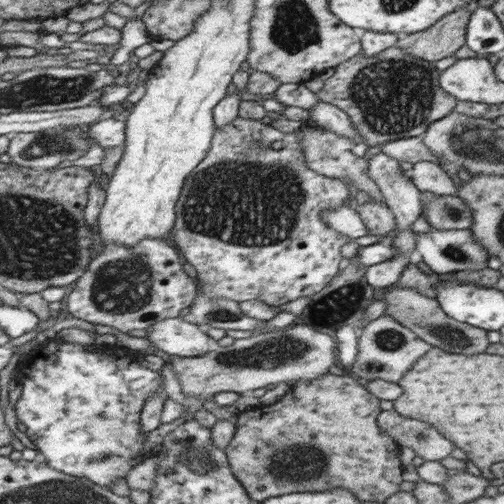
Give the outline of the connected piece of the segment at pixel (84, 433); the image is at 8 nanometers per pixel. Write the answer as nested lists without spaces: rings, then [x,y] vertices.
[[[57,338],[32,348],[16,376],[22,391],[15,412],[16,420],[26,426],[25,433],[36,445],[42,462],[64,474],[91,480],[110,490],[114,479],[125,479],[128,471],[137,465],[132,459],[143,449],[148,437],[142,424],[144,404],[151,397],[168,392],[168,376],[157,372],[156,368],[148,368],[138,356],[139,352],[135,356],[127,354],[130,352],[119,343],[115,346],[98,344],[94,350],[88,350],[84,344],[62,342]]]

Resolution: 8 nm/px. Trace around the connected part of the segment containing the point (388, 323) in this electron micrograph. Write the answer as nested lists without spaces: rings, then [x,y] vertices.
[[[380,316],[370,321],[358,332],[358,355],[355,363],[347,370],[351,375],[360,376],[367,381],[384,380],[385,382],[398,383],[400,378],[412,368],[412,364],[424,356],[432,346],[421,340],[414,332],[401,326],[391,317]]]

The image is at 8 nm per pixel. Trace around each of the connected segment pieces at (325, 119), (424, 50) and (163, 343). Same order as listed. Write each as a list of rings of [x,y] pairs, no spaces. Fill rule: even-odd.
[[[318,99],[316,106],[310,108],[310,117],[310,121],[323,130],[336,132],[338,136],[344,136],[344,138],[350,138],[352,142],[356,142],[356,146],[353,148],[354,154],[360,158],[366,156],[369,144],[362,139],[360,133],[356,132],[351,119],[343,110]]]
[[[460,6],[458,10],[443,16],[430,28],[420,32],[401,34],[396,46],[406,54],[436,63],[442,58],[453,56],[466,42],[466,29],[472,12],[468,6]]]
[[[188,318],[160,321],[147,331],[150,343],[172,357],[200,357],[214,348],[205,329],[193,324]]]

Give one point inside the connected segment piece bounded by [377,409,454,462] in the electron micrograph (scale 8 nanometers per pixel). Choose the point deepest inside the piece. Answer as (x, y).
(424, 439)

